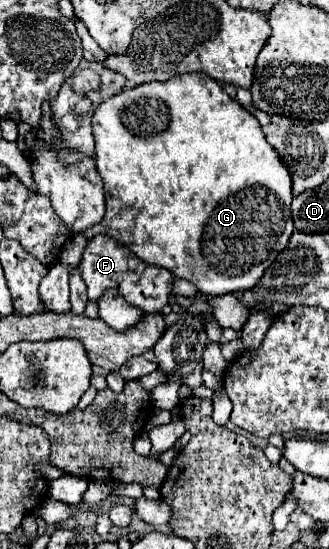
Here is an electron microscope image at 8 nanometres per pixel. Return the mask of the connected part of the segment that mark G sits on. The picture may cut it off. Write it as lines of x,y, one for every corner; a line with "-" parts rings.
194,72
186,76
182,74
182,76
172,76
166,82
148,82
136,88
126,88
124,92
112,96
110,100
102,102
96,108
92,116
92,128
94,128
94,140
96,140
96,168
100,178
104,180
104,192
106,192
106,214
100,224
82,232
88,240
92,236
106,234
114,238
116,242
128,246
140,260
148,264
156,264
160,268
168,268
176,278
184,278
192,282
198,288
198,292
204,292
206,296
242,292
246,288
256,286
256,282
264,274
264,268
268,268
288,244
294,232
292,210
290,210
290,204
294,198
292,176
288,168
284,168
280,154
266,142
258,120
246,108
242,108
234,98
230,98
222,90
222,86
216,80
212,80
208,74
204,72

